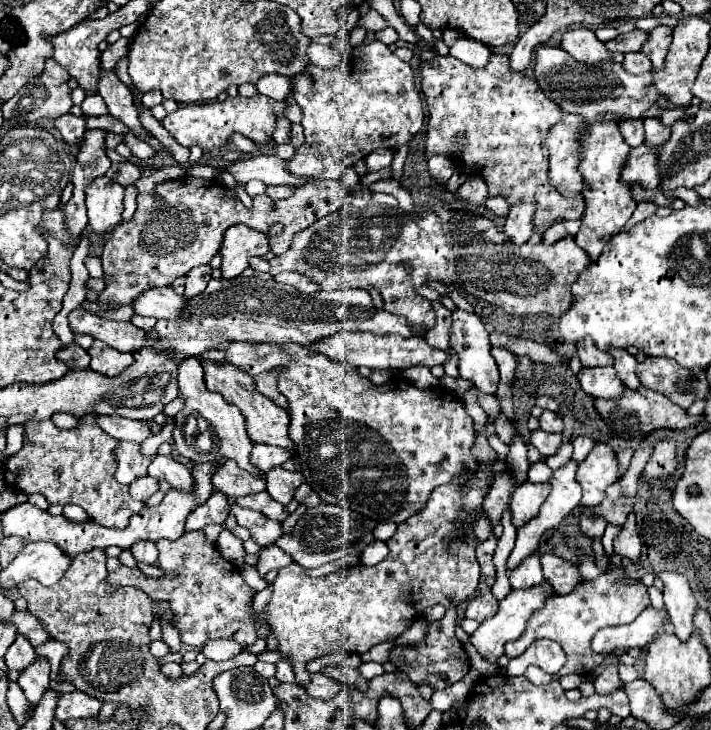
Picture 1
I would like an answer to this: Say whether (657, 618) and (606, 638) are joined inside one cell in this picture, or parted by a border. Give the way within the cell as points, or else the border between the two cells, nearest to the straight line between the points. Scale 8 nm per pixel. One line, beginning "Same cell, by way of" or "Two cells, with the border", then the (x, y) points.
Same cell, by way of (631, 632)

